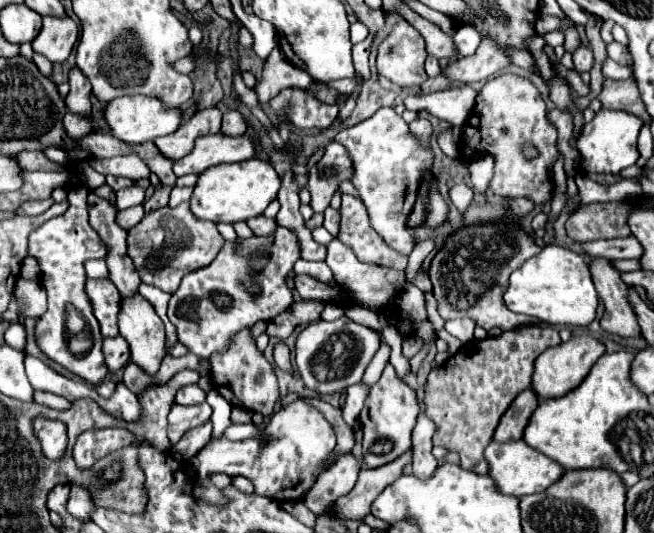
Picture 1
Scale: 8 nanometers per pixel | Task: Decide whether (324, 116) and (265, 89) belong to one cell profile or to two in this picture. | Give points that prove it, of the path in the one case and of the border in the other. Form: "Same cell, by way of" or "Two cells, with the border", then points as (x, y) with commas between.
Two cells, with the border (269, 103), (283, 89), (296, 87), (311, 90), (318, 100), (326, 104), (338, 104)

